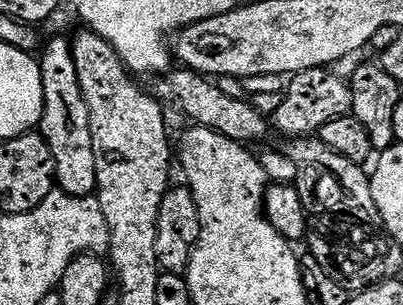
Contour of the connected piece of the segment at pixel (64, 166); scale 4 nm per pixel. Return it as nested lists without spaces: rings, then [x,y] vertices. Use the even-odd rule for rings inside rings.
[[[67,35],[56,36],[47,44],[48,41],[38,56],[44,95],[44,113],[38,131],[50,146],[50,154],[54,154],[55,187],[71,196],[90,196],[96,191],[94,138],[90,130],[90,110],[86,110],[82,86],[78,86],[78,70],[74,67],[72,41]]]

